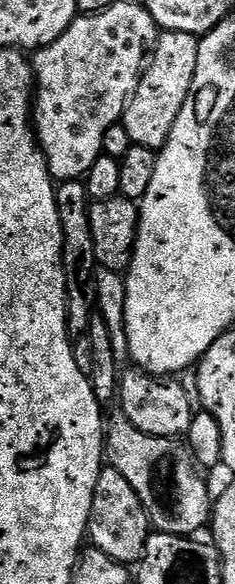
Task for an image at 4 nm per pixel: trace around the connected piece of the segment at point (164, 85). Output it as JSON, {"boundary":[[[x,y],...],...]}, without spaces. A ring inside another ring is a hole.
{"boundary":[[[163,32],[152,49],[152,60],[142,70],[142,80],[126,104],[121,125],[126,128],[134,145],[155,151],[162,149],[172,135],[172,123],[188,99],[192,79],[196,75],[199,38],[192,33]]]}

